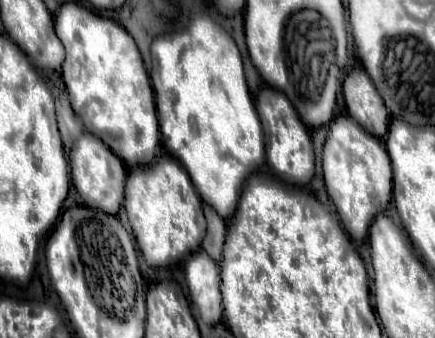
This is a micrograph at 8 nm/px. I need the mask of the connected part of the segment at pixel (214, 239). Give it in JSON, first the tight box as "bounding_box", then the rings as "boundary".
{"bounding_box":[203,205,227,261],"boundary":[[[203,205],[203,211],[205,211],[205,219],[207,219],[207,233],[205,233],[205,239],[203,239],[203,249],[215,259],[219,261],[221,259],[221,247],[225,243],[225,233],[227,233],[227,225],[225,225],[225,219],[211,207],[211,205]]]}

